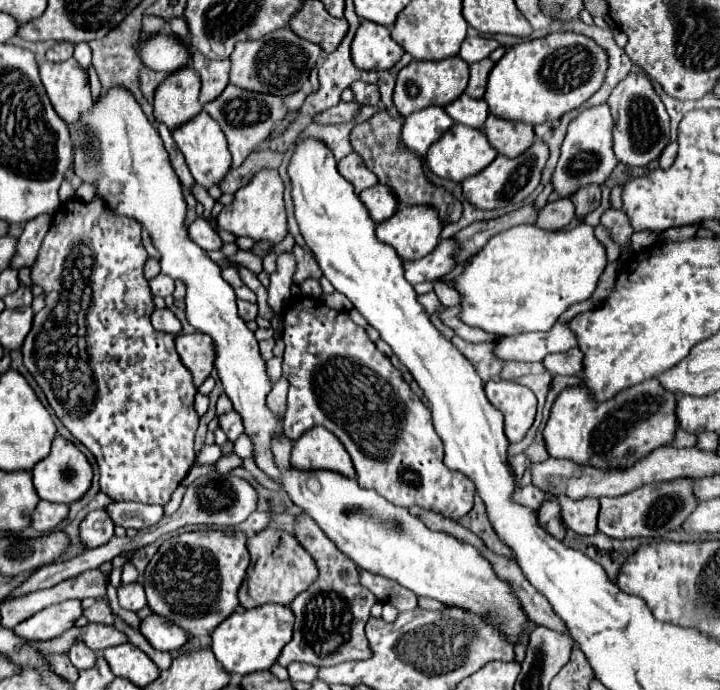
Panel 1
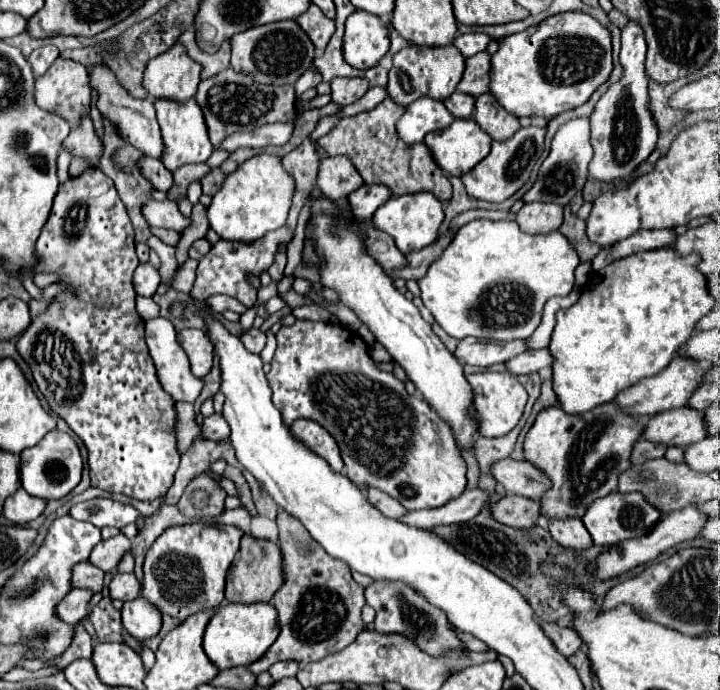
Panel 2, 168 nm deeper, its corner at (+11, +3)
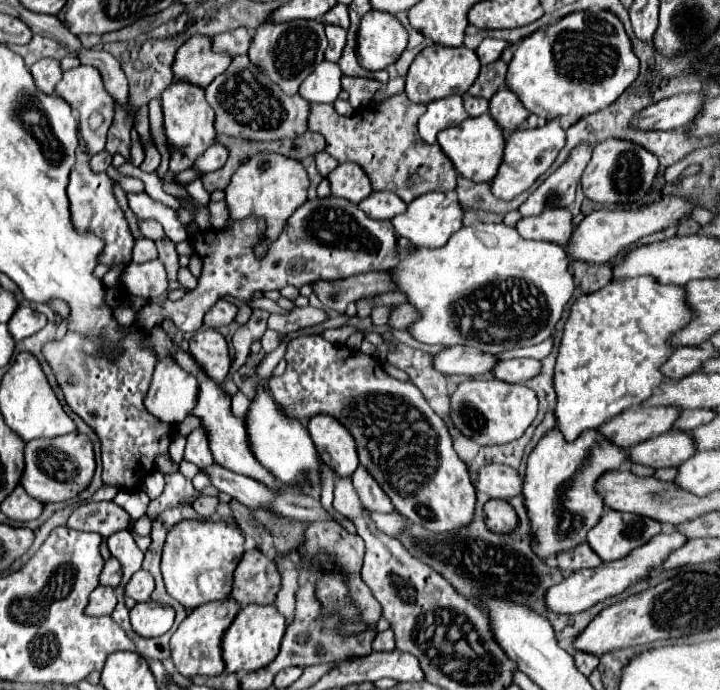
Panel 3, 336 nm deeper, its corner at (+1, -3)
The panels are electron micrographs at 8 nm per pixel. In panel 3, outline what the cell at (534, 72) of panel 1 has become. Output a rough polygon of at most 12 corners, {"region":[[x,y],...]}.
{"region":[[610,11],[526,37],[506,85],[542,119],[586,117],[636,81]]}

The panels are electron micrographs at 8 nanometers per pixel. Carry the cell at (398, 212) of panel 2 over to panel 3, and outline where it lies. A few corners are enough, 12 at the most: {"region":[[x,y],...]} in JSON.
{"region":[[426,193],[394,217],[416,247],[442,247],[462,227],[464,209]]}

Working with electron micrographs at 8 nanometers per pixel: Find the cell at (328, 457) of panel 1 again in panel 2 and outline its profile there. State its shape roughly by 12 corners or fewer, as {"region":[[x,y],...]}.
{"region":[[296,419],[292,435],[334,471],[344,463],[336,441],[324,427]]}

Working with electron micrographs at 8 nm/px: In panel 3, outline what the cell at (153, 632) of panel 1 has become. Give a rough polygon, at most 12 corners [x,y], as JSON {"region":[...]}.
{"region":[[144,601],[130,609],[132,629],[160,637],[174,623],[174,609]]}

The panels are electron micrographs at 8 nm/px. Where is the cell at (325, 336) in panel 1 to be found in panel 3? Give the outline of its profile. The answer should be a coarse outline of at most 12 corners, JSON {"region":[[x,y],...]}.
{"region":[[320,335],[268,381],[336,417],[402,515],[472,523],[476,489],[416,385]]}

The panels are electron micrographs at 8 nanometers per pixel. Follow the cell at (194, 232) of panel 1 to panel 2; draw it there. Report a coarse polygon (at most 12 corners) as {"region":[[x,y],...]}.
{"region":[[148,201],[142,213],[152,227],[184,233],[192,223],[174,201]]}

